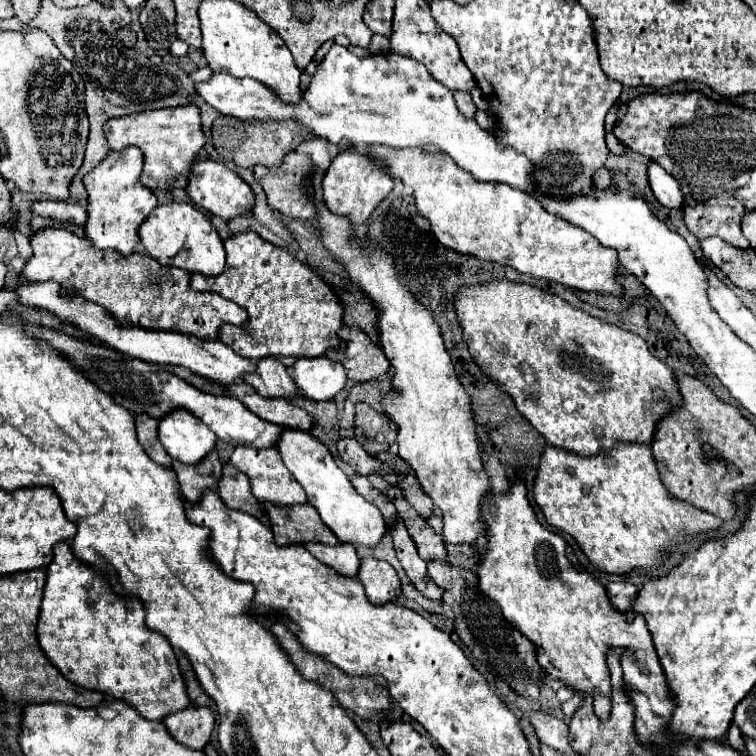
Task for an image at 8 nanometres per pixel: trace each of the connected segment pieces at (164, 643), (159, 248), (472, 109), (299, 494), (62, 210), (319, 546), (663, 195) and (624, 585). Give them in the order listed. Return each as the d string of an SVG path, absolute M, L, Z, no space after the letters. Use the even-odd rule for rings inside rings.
M66 541L54 545L54 561L48 567L38 619L38 641L68 681L126 701L146 719L164 719L172 737L192 749L204 749L210 741L216 723L214 713L210 707L190 705L174 649L162 633L146 625L144 603L138 597L118 595L112 581L76 559Z
M166 203L158 205L138 229L140 241L150 257L162 265L174 265L188 273L202 273L216 277L224 271L226 253L218 231L212 227L210 217L198 211L192 203Z
M454 91L454 99L456 99L456 105L458 105L460 113L464 113L466 117L474 117L474 113L476 113L476 105L474 105L470 93Z
M236 447L232 453L232 465L236 469L240 469L242 473L248 475L250 479L250 487L252 493L258 501L270 501L270 503L280 503L280 505L296 505L296 503L306 503L304 497L304 489L300 489L300 485L296 485L296 479L292 477L292 473L286 469L280 453L276 453L276 449L252 449L252 447Z
M42 199L42 201L34 201L30 209L34 215L50 217L56 221L68 221L68 223L74 223L80 227L86 221L86 209L76 203L68 203L68 201L52 201L52 199L44 201Z
M310 541L306 543L306 547L310 549L310 553L322 561L324 565L336 569L340 575L346 577L356 577L358 573L358 565L360 565L360 557L356 555L354 545L348 543L338 543L338 545L324 545L324 543L316 543Z
M650 163L650 167L648 167L648 183L650 183L650 189L652 189L654 197L664 207L670 207L670 209L682 209L684 207L684 195L678 189L676 179L670 173L666 173L660 165Z
M612 581L612 583L606 585L606 591L608 591L608 597L610 597L612 605L618 611L628 611L632 601L634 601L634 595L636 595L638 587L630 581Z

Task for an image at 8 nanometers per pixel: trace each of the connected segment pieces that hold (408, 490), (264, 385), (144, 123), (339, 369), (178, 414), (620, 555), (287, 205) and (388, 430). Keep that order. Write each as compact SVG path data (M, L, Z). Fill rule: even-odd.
M398 471L398 485L404 491L404 497L410 501L410 505L414 509L418 509L418 513L426 519L432 513L432 499L424 493L422 487L418 487L420 483L416 481L416 477L410 479L410 473L412 471L408 471L408 473Z
M266 357L258 361L256 377L248 377L248 383L262 395L262 397L286 397L292 399L296 395L296 385L288 375L288 369L276 359Z
M194 105L144 111L128 117L112 117L104 123L104 135L110 151L122 151L134 145L144 153L144 171L140 181L154 193L184 191L188 183L190 165L194 163L196 153L204 145L200 113L194 109Z
M300 357L294 365L294 381L298 389L314 401L334 399L346 385L344 367L338 361L322 357Z
M182 407L160 417L158 439L170 457L188 465L208 455L216 443L216 435L196 415Z
M618 443L614 449L598 455L578 455L566 449L546 445L540 457L538 473L534 479L534 501L542 509L546 523L558 531L572 535L584 555L596 569L608 573L630 573L634 569L648 571L650 567L658 565L662 553L672 545L684 541L688 535L708 533L718 529L722 521L706 511L700 511L676 497L664 487L658 477L650 445L636 445L636 443Z
M288 153L284 157L284 161L276 167L264 167L264 165L256 165L254 167L254 179L262 185L264 193L266 193L266 199L268 199L268 207L272 211L280 211L288 217L294 217L294 219L312 219L314 217L314 211L312 211L312 203L308 201L308 197L304 195L302 191L302 179L306 175L316 175L316 167L312 163L312 159L308 155L302 155L302 153Z
M366 403L356 405L356 427L354 429L356 429L356 439L366 449L374 447L376 433L390 435L390 441L392 443L396 441L396 425L392 425L392 421L388 421L388 417L384 417L380 411L376 411L374 407L370 407Z

